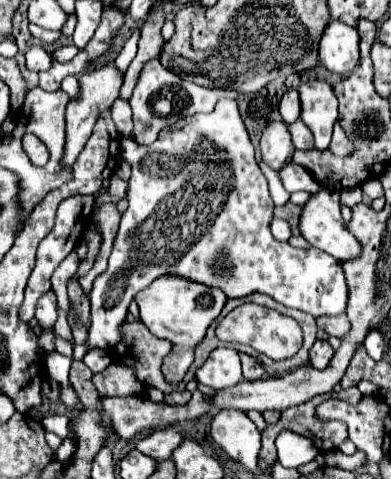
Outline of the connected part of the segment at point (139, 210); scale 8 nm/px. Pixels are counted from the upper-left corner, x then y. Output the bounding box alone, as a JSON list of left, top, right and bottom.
[74,98,348,360]

